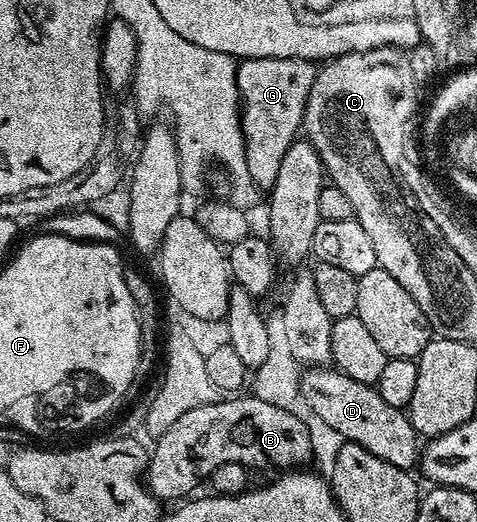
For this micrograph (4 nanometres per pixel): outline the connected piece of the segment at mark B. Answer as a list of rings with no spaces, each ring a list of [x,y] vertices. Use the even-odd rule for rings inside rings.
[[[233,395],[229,401],[220,402],[220,403],[211,403],[210,406],[200,406],[195,407],[194,410],[186,412],[186,414],[182,415],[180,419],[168,431],[164,434],[157,436],[155,438],[154,443],[156,446],[151,446],[150,456],[148,459],[148,467],[146,470],[146,484],[148,486],[148,490],[150,490],[155,497],[161,501],[161,503],[168,503],[168,500],[171,497],[180,497],[176,499],[184,499],[189,496],[188,493],[192,488],[195,487],[196,484],[199,483],[200,480],[211,478],[212,472],[218,467],[222,467],[222,463],[238,463],[239,465],[245,467],[253,467],[252,465],[273,465],[276,468],[276,471],[292,471],[297,467],[304,467],[306,463],[309,464],[313,460],[313,455],[311,451],[311,441],[310,435],[307,433],[306,424],[303,423],[302,419],[298,419],[297,415],[292,415],[289,411],[284,411],[281,407],[274,407],[271,403],[263,402],[262,399],[253,396],[247,395]]]

